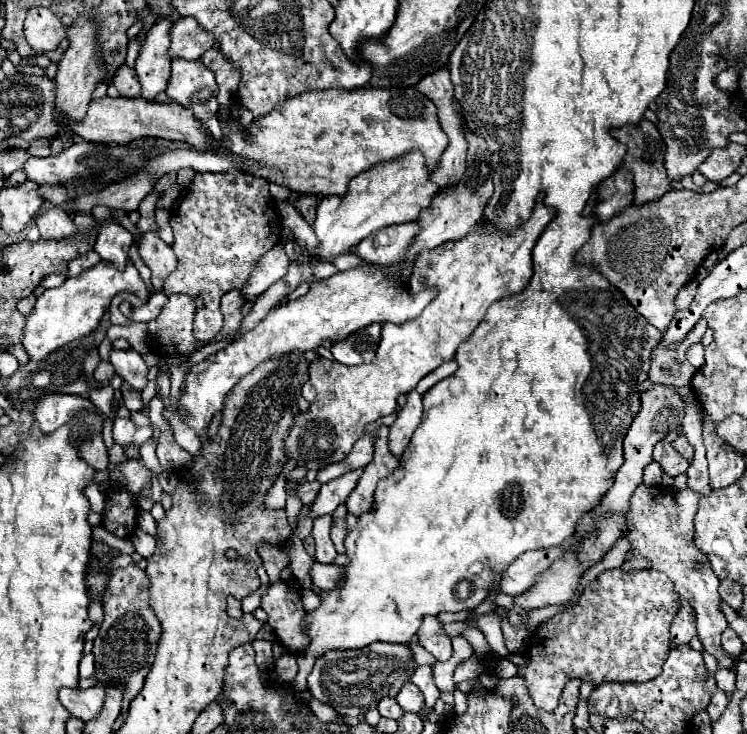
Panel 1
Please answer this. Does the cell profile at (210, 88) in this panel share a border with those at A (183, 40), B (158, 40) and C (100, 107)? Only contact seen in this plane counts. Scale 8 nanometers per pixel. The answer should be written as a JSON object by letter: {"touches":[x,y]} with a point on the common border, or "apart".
{"A":{"touches":[185,59]},"B":{"touches":[169,77]},"C":{"touches":[191,112]}}

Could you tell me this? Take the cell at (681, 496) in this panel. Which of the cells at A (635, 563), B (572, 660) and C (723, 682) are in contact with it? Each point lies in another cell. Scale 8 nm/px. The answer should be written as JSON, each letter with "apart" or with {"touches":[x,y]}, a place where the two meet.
{"A":{"touches":[642,557]},"B":{"touches":[668,579]},"C":{"touches":[726,666]}}

